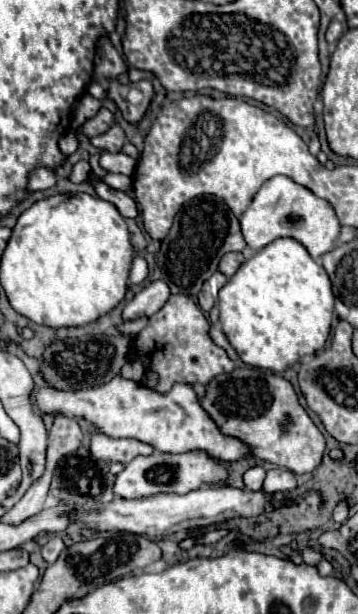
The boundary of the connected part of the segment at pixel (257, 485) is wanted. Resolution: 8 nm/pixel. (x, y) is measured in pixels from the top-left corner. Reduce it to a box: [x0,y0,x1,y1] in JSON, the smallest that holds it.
[244,467,266,489]

